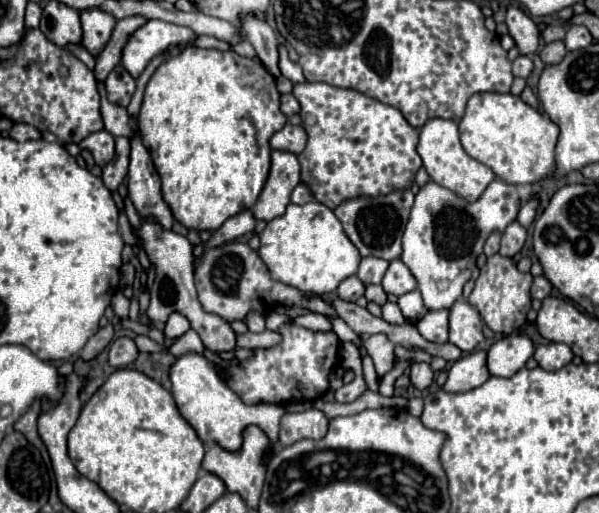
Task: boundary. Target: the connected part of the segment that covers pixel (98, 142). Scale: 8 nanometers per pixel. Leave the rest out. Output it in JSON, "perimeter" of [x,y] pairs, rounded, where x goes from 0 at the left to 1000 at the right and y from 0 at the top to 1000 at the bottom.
{"perimeter":[[[160,255],[134,275],[137,290],[147,290],[157,302],[157,314],[174,326],[190,310],[190,267],[180,255]]]}

